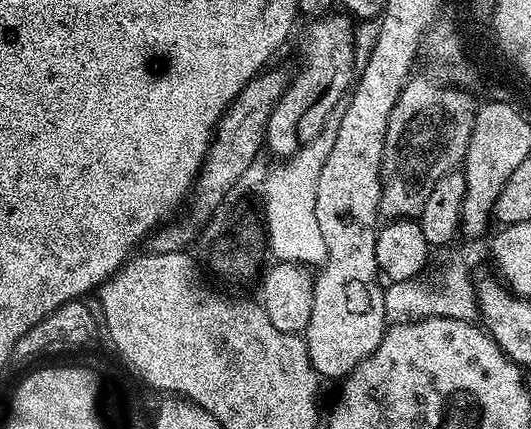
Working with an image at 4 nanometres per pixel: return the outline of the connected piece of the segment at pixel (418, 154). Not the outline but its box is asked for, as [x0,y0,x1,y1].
[381,78,479,217]

